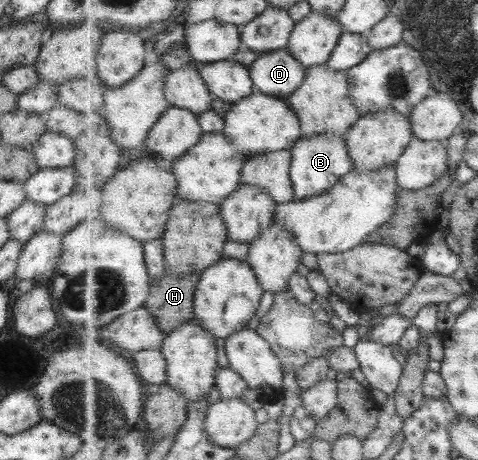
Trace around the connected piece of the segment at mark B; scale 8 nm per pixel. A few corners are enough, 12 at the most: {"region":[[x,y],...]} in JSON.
{"region":[[301,137],[295,200],[327,194],[354,170],[345,137]]}

